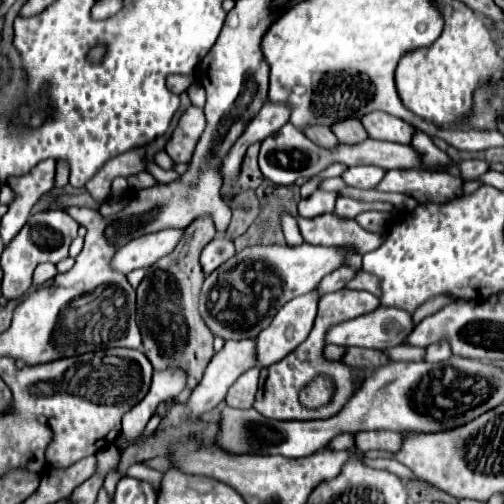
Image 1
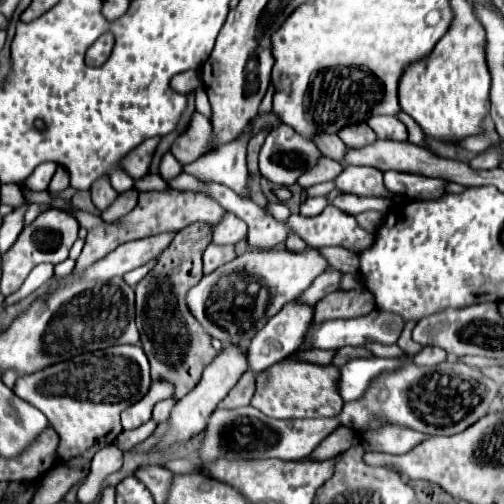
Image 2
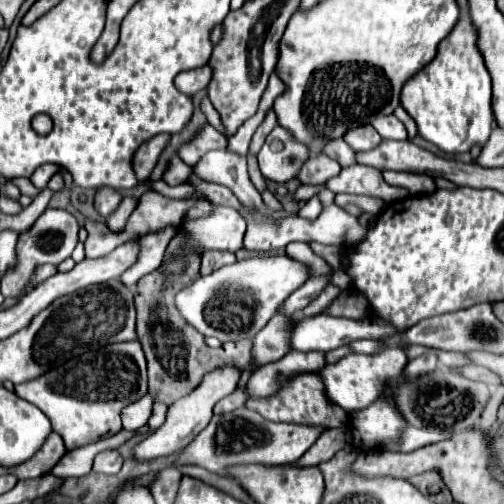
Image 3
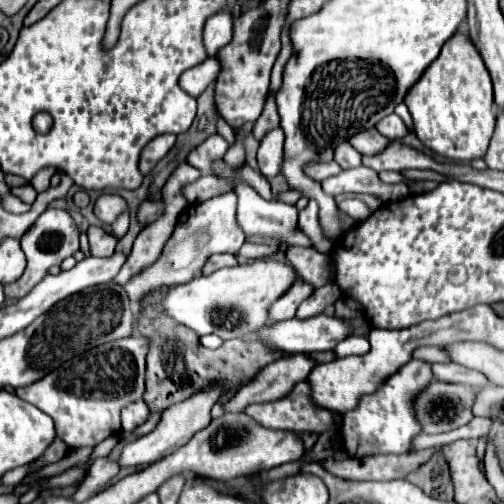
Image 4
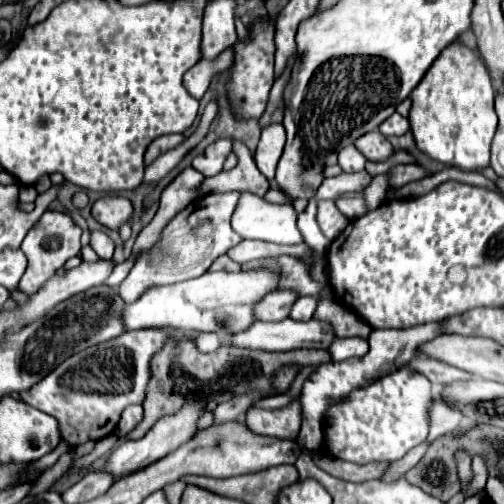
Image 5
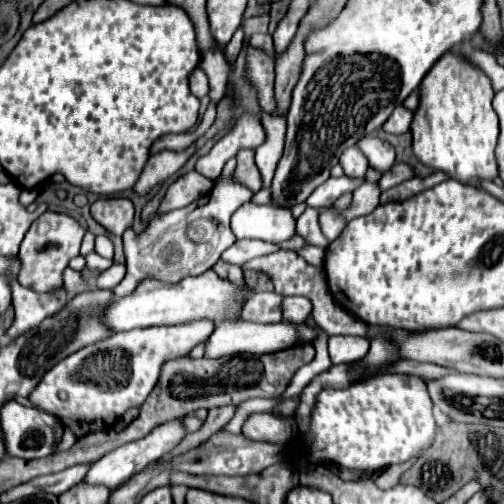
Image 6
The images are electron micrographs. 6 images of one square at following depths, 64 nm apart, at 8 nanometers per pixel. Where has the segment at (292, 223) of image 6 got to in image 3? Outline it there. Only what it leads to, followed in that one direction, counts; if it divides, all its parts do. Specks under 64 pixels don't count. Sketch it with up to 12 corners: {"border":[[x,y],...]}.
{"border":[[228,146],[204,154],[192,170],[200,180],[230,188],[258,218],[272,212],[248,178],[246,156]]}

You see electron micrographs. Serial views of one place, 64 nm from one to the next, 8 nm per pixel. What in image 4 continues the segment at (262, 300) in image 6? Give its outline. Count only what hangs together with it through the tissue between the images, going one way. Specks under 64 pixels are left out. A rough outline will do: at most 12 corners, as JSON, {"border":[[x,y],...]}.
{"border":[[296,282],[270,308],[270,322],[294,318],[316,288]]}

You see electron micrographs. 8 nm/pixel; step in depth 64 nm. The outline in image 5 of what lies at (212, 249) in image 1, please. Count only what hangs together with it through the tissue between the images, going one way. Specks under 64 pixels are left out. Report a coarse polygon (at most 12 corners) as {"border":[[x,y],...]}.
{"border":[[228,256],[212,262],[210,270],[238,272],[240,264]]}

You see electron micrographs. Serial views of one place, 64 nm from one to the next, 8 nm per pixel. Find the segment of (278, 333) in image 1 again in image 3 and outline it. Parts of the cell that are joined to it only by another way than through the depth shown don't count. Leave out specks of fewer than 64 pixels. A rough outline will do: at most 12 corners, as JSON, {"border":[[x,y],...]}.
{"border":[[274,314],[252,340],[256,368],[288,354],[292,316]]}

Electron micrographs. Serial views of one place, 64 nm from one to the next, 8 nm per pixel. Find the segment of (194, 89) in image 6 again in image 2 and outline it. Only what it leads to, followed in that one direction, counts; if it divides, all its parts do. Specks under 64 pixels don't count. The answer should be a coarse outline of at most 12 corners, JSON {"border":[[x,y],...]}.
{"border":[[194,70],[176,74],[170,88],[188,94],[202,84]]}

